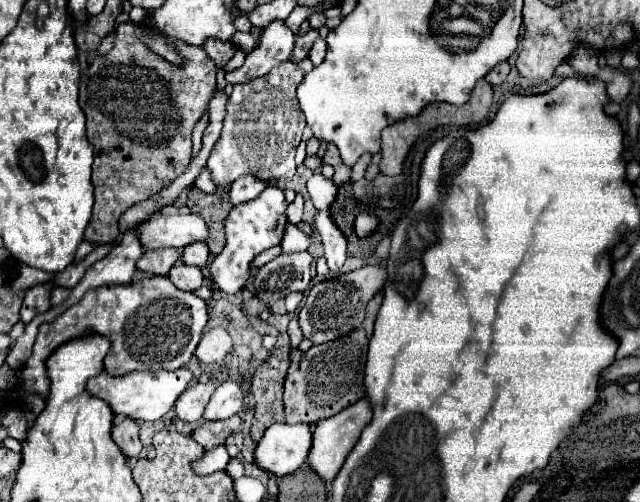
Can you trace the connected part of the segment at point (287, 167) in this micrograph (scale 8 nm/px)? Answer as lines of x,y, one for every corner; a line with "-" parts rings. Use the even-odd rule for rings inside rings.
309,58
301,60
299,64
287,60
275,66
267,76
237,84
233,88
227,102
227,116
223,122
221,138
217,140
207,160
207,168
217,188
227,188
231,182
245,174
259,180
279,180
295,176
295,150
305,128
295,90
311,68
313,64

